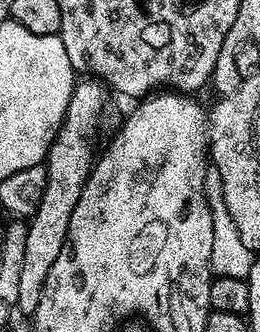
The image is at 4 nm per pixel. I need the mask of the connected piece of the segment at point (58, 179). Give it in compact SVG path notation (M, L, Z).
M99 80L77 81L74 92L70 96L70 104L66 108L64 123L60 125L60 130L48 150L46 188L42 192L42 200L38 208L28 222L26 253L22 259L16 301L19 313L21 310L25 316L35 314L38 300L42 300L42 288L46 284L46 276L50 276L50 268L54 268L54 260L58 260L58 252L62 252L62 244L68 235L74 204L78 204L78 196L82 196L82 188L86 184L88 175L92 173L94 165L92 145L96 142L96 129L100 126L100 117L103 116L104 105L108 102L107 93L109 94L109 91L105 83Z

